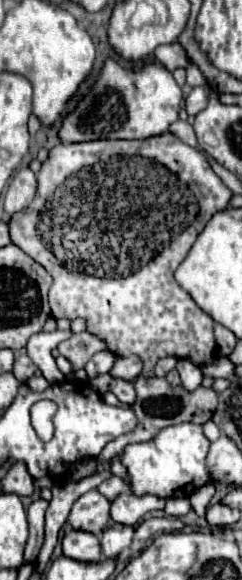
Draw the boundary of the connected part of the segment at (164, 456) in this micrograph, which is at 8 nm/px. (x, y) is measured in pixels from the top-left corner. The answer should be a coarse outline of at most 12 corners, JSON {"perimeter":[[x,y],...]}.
{"perimeter":[[202,425],[162,429],[120,455],[132,495],[210,483]]}

